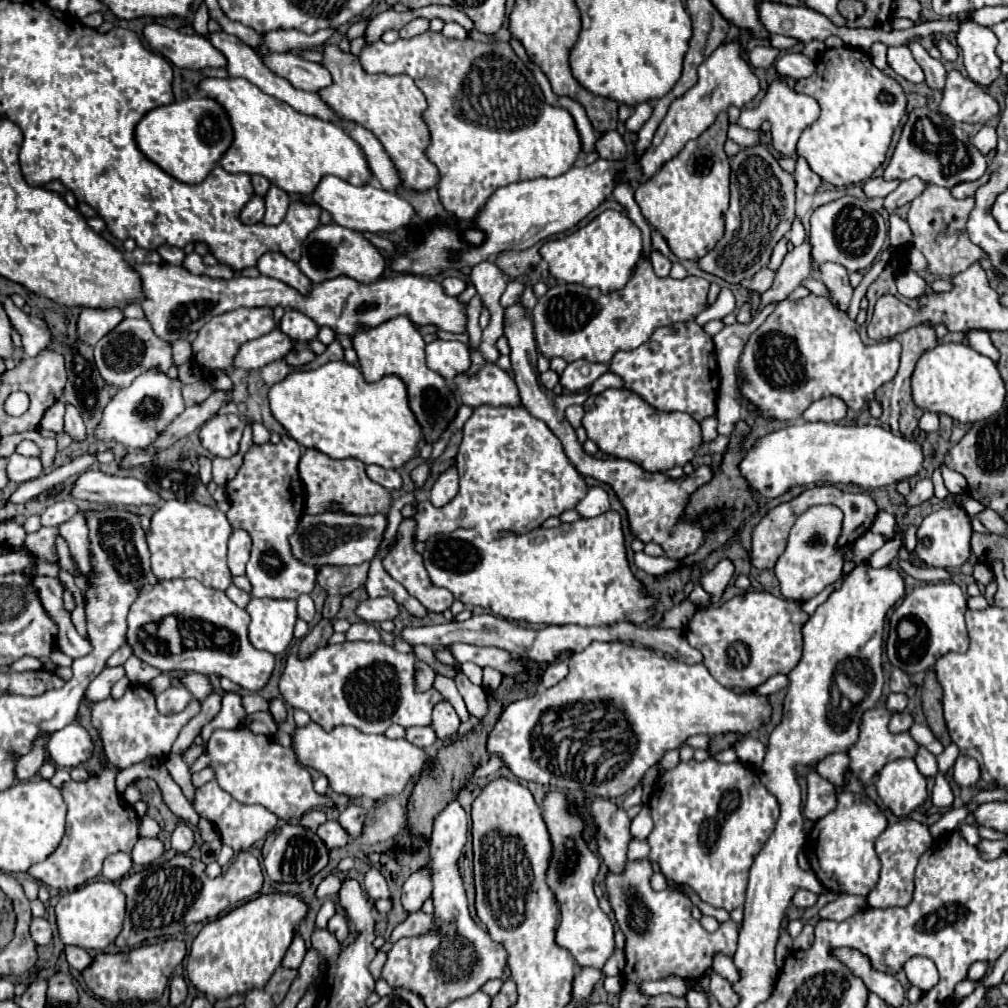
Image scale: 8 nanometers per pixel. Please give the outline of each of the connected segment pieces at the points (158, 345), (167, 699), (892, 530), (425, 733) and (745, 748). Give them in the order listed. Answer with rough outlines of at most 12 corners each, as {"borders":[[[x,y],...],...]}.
{"borders":[[[124,319],[96,343],[104,381],[120,389],[150,367],[172,347],[146,319]],[[184,685],[156,695],[158,711],[180,713],[190,701]],[[880,511],[870,527],[886,541],[894,539],[894,515]],[[408,727],[406,739],[426,749],[436,745],[432,727]],[[742,737],[736,743],[740,761],[760,769],[764,745],[756,737]]]}

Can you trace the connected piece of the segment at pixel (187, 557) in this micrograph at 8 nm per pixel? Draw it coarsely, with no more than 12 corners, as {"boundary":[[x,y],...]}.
{"boundary":[[166,501],[146,543],[158,583],[226,591],[226,515]]}

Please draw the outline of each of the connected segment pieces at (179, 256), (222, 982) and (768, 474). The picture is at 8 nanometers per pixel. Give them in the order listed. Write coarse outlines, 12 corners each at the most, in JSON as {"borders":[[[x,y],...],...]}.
{"borders":[[[160,247],[158,253],[170,265],[182,265],[184,251]],[[268,893],[206,923],[190,983],[214,999],[262,989],[282,963],[298,897]],[[798,421],[738,469],[766,499],[812,483],[884,487],[922,447],[884,427]]]}

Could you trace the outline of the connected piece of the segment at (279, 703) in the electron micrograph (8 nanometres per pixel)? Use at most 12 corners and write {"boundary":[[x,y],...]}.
{"boundary":[[271,699],[269,709],[276,724],[285,720],[283,700]]}

